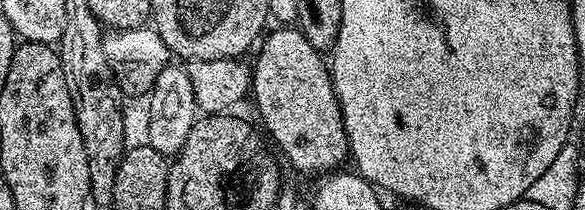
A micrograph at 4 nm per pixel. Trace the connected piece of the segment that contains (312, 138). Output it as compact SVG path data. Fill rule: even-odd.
M279 25L274 29L276 31L271 36L268 34L258 44L259 56L256 57L255 63L253 62L250 94L253 99L255 95L255 107L259 110L260 121L263 122L262 130L271 134L271 139L279 146L280 153L301 174L322 177L342 168L346 164L343 162L348 162L349 159L343 114L331 84L329 63L317 49L313 49L313 45L309 45L298 26Z

